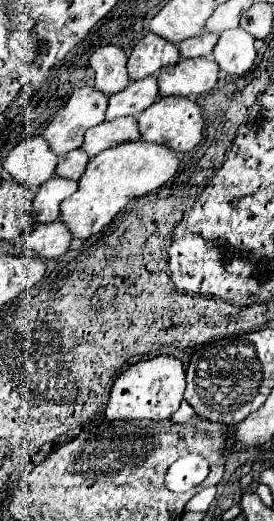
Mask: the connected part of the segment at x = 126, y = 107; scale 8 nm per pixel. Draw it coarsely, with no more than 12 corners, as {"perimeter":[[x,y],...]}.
{"perimeter":[[155,77],[109,97],[105,119],[139,117],[157,97]]}

